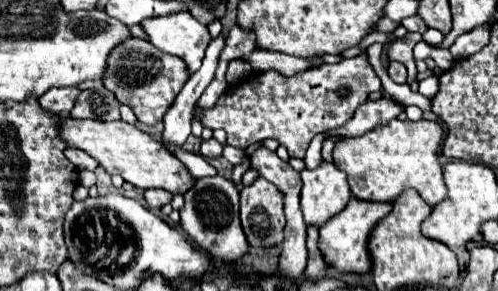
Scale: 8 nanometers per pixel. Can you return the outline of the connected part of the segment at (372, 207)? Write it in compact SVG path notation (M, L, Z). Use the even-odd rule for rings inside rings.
M351 197L347 203L347 209L339 213L339 217L333 217L323 225L319 231L319 249L325 255L325 261L339 271L351 271L351 273L367 273L371 269L371 255L369 255L369 237L375 225L393 209L393 203L377 203L377 201L359 201L357 197Z

